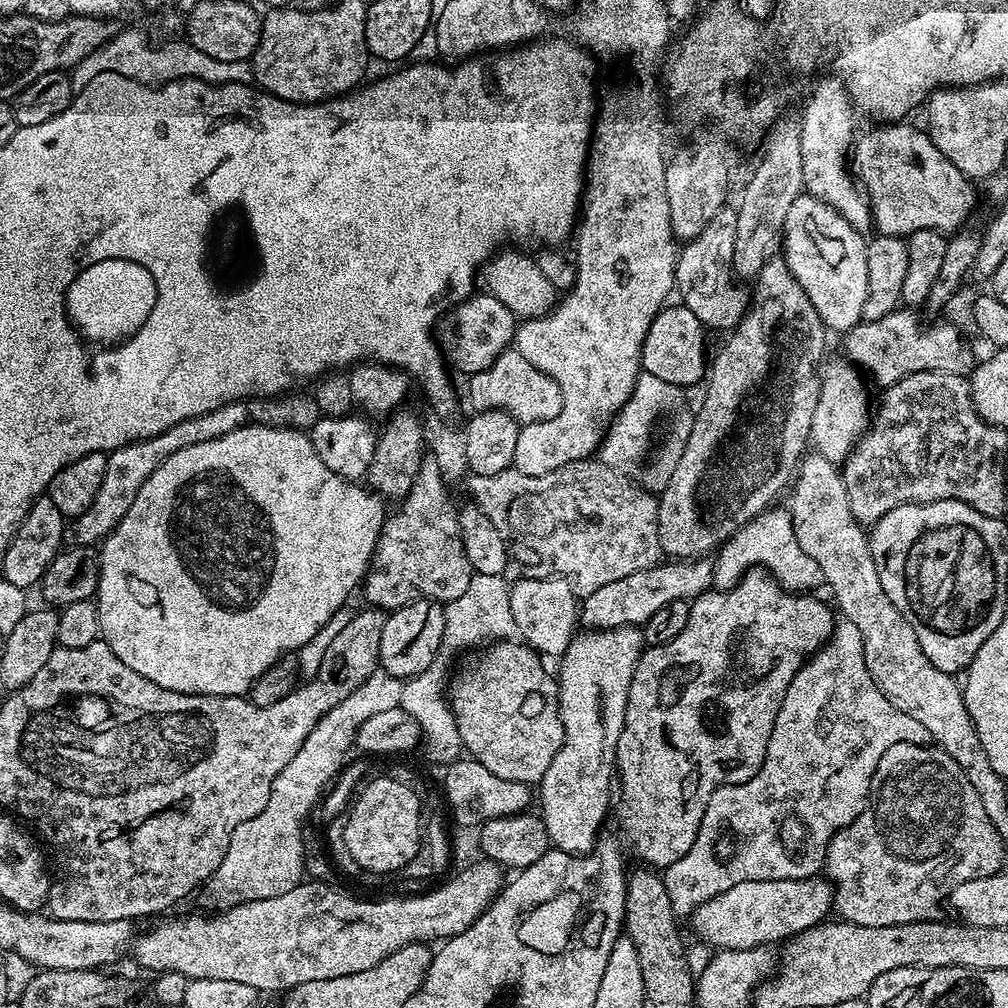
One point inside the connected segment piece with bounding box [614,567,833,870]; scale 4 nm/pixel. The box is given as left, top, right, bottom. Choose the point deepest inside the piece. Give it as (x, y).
(701, 708)

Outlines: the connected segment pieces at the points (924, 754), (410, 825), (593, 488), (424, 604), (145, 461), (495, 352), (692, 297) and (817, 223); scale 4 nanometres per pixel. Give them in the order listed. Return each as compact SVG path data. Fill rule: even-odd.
M912 740L898 742L894 746L890 746L890 750L886 750L886 754L882 754L876 767L876 773L872 776L872 794L867 808L862 810L862 814L858 814L858 818L854 818L854 822L850 822L850 826L846 826L840 832L835 832L828 844L828 857L824 860L824 868L827 879L834 889L834 908L839 919L846 920L849 924L898 926L899 924L913 924L919 920L935 920L941 915L940 903L943 900L945 903L959 884L979 876L995 876L1005 867L1006 845L1001 842L986 810L982 810L982 798L978 794L978 790L974 790L974 786L970 786L970 778L966 778L962 766L958 766L958 762L954 762L954 758L950 758L950 754L946 754L941 748L935 747L931 743L928 743L929 745L916 743Z
M385 774L377 775L375 779L376 788L368 783L361 787L360 797L348 812L348 821L343 821L346 850L357 869L399 873L416 853L416 822L421 799L411 800L412 796L406 796L403 787L392 788Z
M589 458L575 460L541 476L522 474L510 467L502 474L469 475L467 479L468 492L476 499L475 507L498 526L498 534L502 534L511 559L515 563L517 560L531 579L567 580L573 594L583 598L635 571L654 568L665 559L657 523L657 497L643 492L628 476L631 475L619 468L604 465L599 458Z
M415 600L406 606L389 611L386 615L386 626L382 626L379 667L399 678L409 678L422 674L440 652L443 638L444 604L438 600Z
M235 400L226 406L218 406L218 410L198 414L198 418L186 418L186 422L178 422L170 426L170 430L162 430L162 434L154 434L145 440L135 440L117 448L115 452L107 453L108 461L102 486L98 486L98 494L94 494L94 502L90 502L90 506L86 506L84 513L71 521L71 539L73 536L73 541L77 545L87 546L103 541L104 537L109 536L116 529L118 522L126 518L126 510L130 510L130 502L138 498L138 490L142 490L142 482L146 482L146 478L167 456L186 446L194 446L198 442L210 442L210 438L230 434L248 423L247 403Z
M473 294L456 305L451 316L452 360L450 356L450 364L453 369L456 367L458 371L464 372L465 377L489 368L503 352L509 351L510 345L515 341L518 317L493 296Z
M725 206L713 218L710 226L706 226L706 230L698 234L698 238L687 241L679 249L676 257L675 291L678 296L680 292L679 299L684 307L694 310L694 314L709 329L731 330L735 328L744 317L744 311L748 309L749 293L739 292L738 289L732 288L733 273L730 271L729 261L732 260L735 233L736 209L732 206ZM712 255L716 255L716 260L712 260Z
M802 194L794 198L790 210L786 213L786 222L782 233L782 259L798 278L798 286L806 290L806 298L818 310L825 329L832 328L839 334L847 334L856 324L864 320L862 306L866 304L866 250L865 237L856 232L834 210L818 198Z

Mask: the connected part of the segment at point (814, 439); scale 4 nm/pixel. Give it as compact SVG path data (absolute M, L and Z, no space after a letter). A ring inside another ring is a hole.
M844 358L839 359L832 361L829 359L819 373L820 393L817 405L814 406L810 437L814 451L822 454L822 458L826 458L834 465L839 465L851 454L853 444L864 435L870 424L868 392L864 389L865 377L855 364Z

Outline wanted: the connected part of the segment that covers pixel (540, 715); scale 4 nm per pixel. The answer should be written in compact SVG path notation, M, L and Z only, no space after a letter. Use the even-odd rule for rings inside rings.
M516 638L499 639L489 643L484 653L476 660L476 668L460 672L451 677L447 689L447 701L451 705L453 718L461 734L463 751L471 754L490 774L510 782L522 782L529 786L539 785L540 780L554 762L554 754L564 741L562 718L560 717L560 685L557 677L544 669L537 649Z

